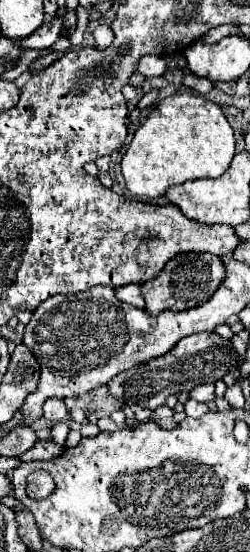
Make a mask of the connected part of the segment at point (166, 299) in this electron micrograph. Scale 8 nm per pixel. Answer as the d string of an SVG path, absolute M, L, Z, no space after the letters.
M210 253L176 255L174 259L170 259L166 263L166 267L162 269L162 273L156 279L146 281L142 285L142 295L146 299L146 311L152 313L152 315L158 315L164 309L182 311L182 309L190 309L190 307L202 305L222 285L224 275L226 275L226 269L224 269L224 263L222 263L220 257L214 257Z

